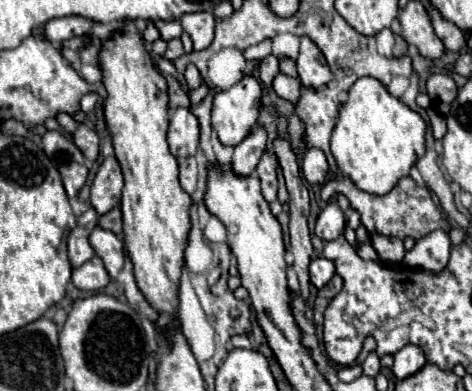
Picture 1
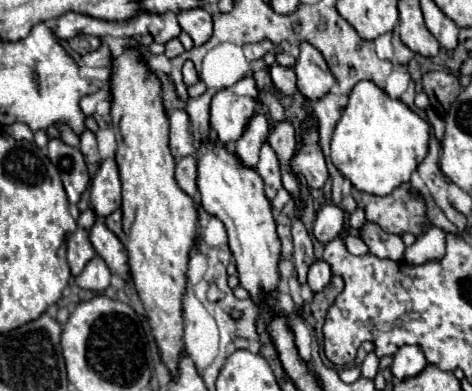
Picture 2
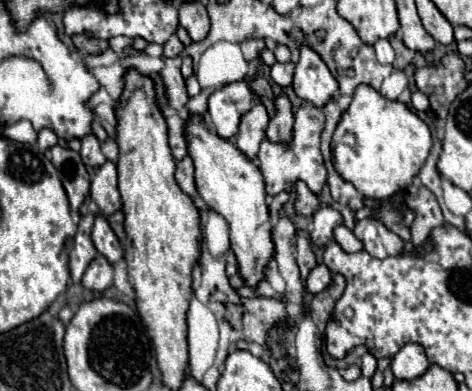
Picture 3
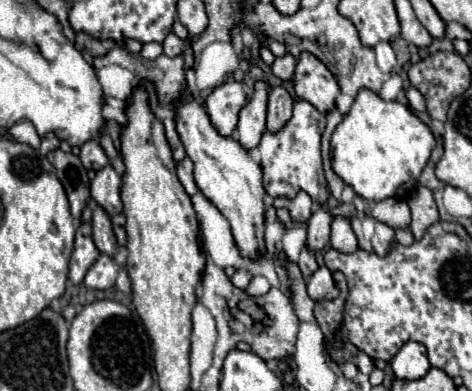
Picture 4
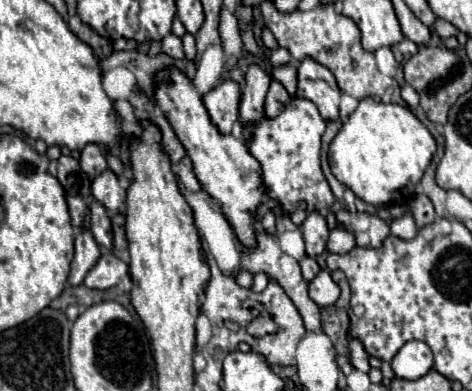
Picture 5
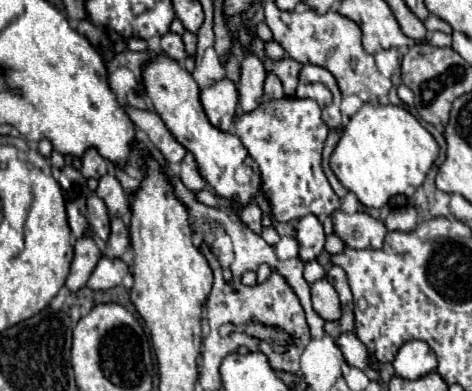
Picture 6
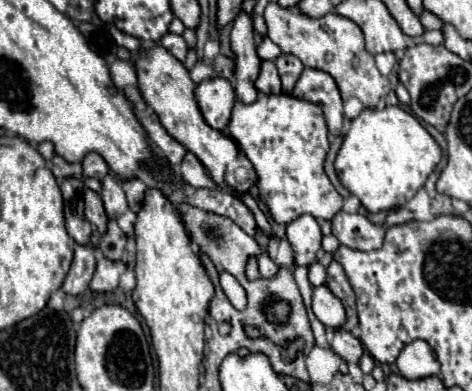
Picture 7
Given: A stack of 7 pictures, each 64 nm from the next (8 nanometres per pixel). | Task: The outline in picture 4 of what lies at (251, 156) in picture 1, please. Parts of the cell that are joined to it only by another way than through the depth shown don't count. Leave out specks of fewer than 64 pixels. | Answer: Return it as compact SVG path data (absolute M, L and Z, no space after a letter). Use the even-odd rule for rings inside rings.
M258 80L254 84L254 92L248 98L246 106L240 110L238 120L238 142L250 150L260 142L262 132L266 130L266 98L268 98L268 82Z

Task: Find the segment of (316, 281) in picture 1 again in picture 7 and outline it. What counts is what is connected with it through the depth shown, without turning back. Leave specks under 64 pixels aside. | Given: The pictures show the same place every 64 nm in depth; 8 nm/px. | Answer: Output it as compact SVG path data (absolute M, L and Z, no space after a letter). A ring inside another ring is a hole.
M326 286L314 288L312 310L324 326L342 326L346 322L346 312L342 302Z

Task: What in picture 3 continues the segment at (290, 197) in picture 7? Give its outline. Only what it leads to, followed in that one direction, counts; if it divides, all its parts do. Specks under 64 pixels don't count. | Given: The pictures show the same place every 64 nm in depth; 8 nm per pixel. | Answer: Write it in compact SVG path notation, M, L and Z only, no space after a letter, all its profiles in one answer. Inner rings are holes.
M300 106L294 114L294 128L292 138L288 142L270 142L268 138L262 140L258 160L260 170L266 182L266 194L276 196L278 192L292 192L298 180L306 182L308 188L318 196L326 184L326 168L320 154L320 134L324 130L324 114L316 106Z

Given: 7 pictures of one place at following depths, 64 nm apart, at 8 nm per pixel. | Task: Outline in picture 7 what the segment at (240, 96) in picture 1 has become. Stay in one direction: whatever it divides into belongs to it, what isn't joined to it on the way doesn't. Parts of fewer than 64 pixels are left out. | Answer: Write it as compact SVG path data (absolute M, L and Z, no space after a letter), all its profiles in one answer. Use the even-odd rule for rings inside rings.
M222 76L202 80L200 84L196 84L194 96L206 124L214 130L224 130L228 126L232 106L236 100L230 80Z

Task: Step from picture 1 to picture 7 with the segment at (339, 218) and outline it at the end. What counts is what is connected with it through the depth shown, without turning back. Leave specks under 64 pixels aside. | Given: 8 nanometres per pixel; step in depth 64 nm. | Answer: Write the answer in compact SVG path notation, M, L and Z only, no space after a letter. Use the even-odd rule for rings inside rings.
M298 216L286 226L286 240L294 250L296 266L310 266L316 260L316 252L320 250L322 232L314 216Z

